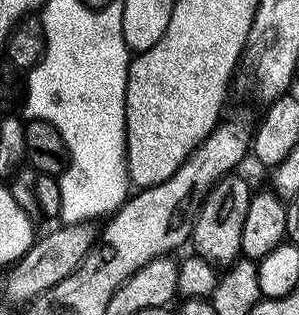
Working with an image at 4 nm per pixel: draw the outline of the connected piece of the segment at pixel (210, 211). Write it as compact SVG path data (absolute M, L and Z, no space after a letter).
M229 174L216 181L204 194L192 222L190 248L195 255L209 260L217 266L233 264L241 255L242 226L245 225L246 212L250 207L253 189L248 189L240 174Z

